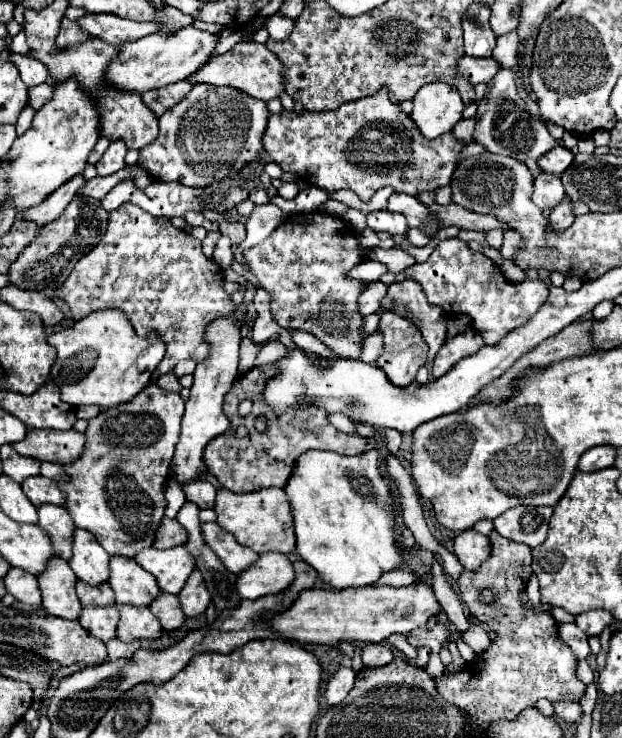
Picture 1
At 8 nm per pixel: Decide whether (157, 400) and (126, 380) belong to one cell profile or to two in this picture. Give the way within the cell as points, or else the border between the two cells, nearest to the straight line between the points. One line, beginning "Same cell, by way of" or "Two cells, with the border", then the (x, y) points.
Two cells, with the border (102, 409), (113, 408), (132, 401), (153, 381)

